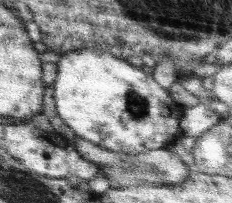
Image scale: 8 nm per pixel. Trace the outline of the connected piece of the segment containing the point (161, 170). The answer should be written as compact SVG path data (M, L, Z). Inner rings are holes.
M76 138L73 146L86 160L96 164L101 174L114 186L138 187L139 185L172 185L179 184L186 177L192 175L192 168L186 166L181 158L172 152L169 147L148 150L145 152L124 153L104 149L84 138Z

